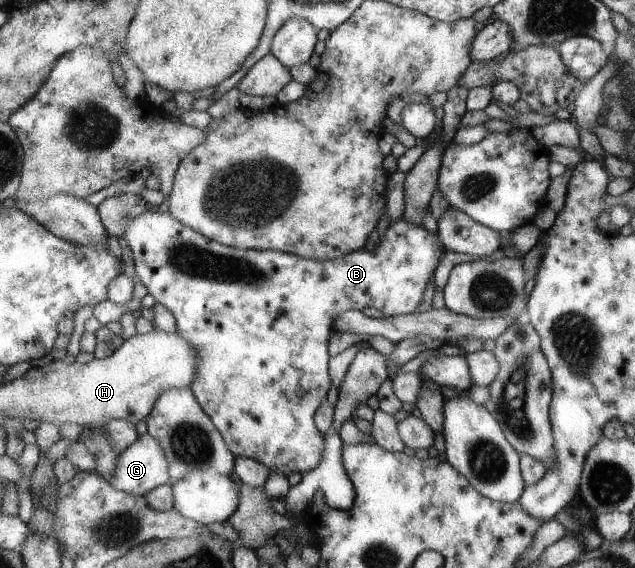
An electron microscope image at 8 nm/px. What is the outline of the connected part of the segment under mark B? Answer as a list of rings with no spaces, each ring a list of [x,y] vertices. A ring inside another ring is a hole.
[[[146,207],[137,217],[134,217],[121,235],[131,251],[135,280],[144,285],[147,293],[153,297],[155,303],[166,306],[172,314],[176,331],[194,350],[194,380],[191,380],[190,390],[198,400],[199,405],[214,422],[223,441],[229,446],[235,456],[243,456],[262,463],[267,469],[287,477],[289,473],[297,471],[303,475],[317,468],[322,461],[323,433],[314,424],[313,411],[317,411],[322,403],[327,389],[329,389],[329,376],[327,373],[327,335],[331,331],[331,321],[347,311],[360,311],[364,307],[373,307],[386,316],[410,314],[421,304],[428,282],[433,279],[433,271],[439,263],[439,257],[445,250],[438,236],[428,231],[422,224],[412,224],[410,219],[399,216],[391,220],[385,232],[379,236],[379,241],[370,249],[365,247],[346,253],[332,260],[315,261],[313,258],[295,257],[282,251],[253,251],[253,249],[239,249],[224,246],[203,234],[184,226],[167,212],[159,212],[157,208]]]

